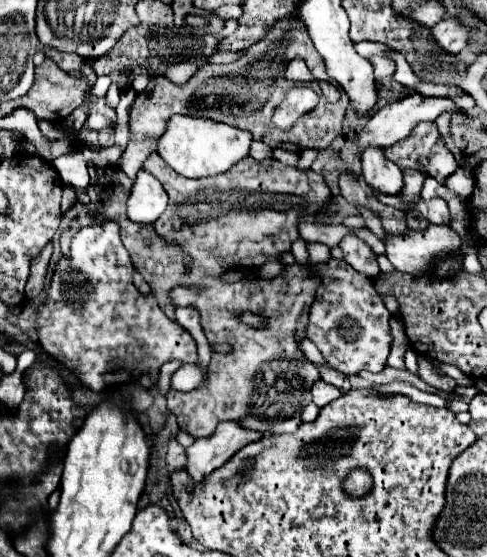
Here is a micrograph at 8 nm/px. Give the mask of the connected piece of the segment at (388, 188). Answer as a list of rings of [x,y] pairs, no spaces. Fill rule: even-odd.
[[[367,147],[361,153],[362,176],[364,180],[383,193],[395,195],[403,187],[403,174],[398,165],[385,157],[381,147]]]

